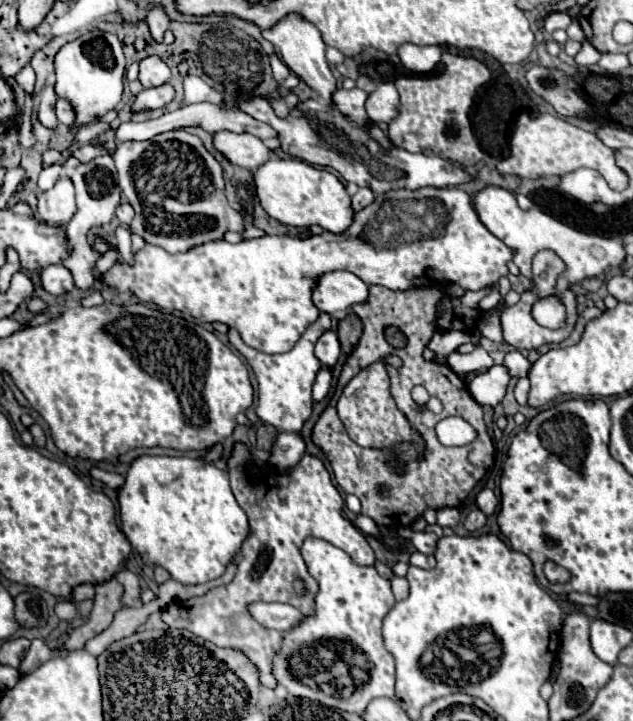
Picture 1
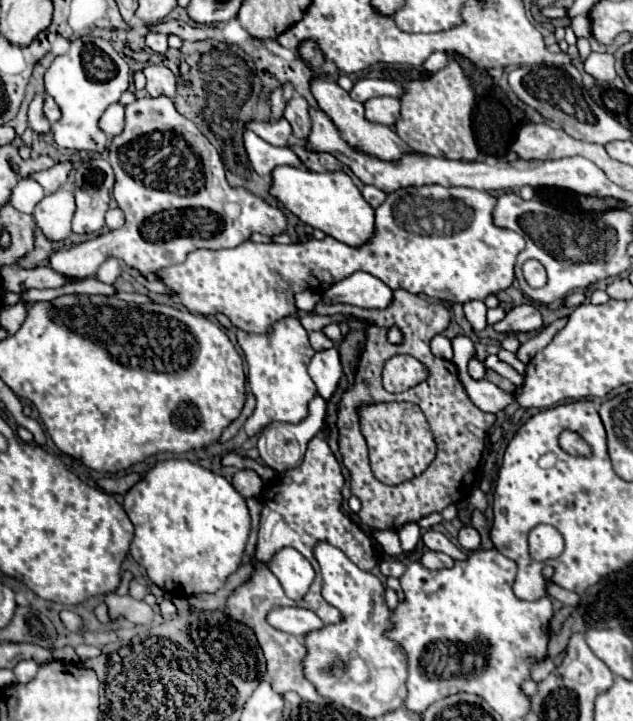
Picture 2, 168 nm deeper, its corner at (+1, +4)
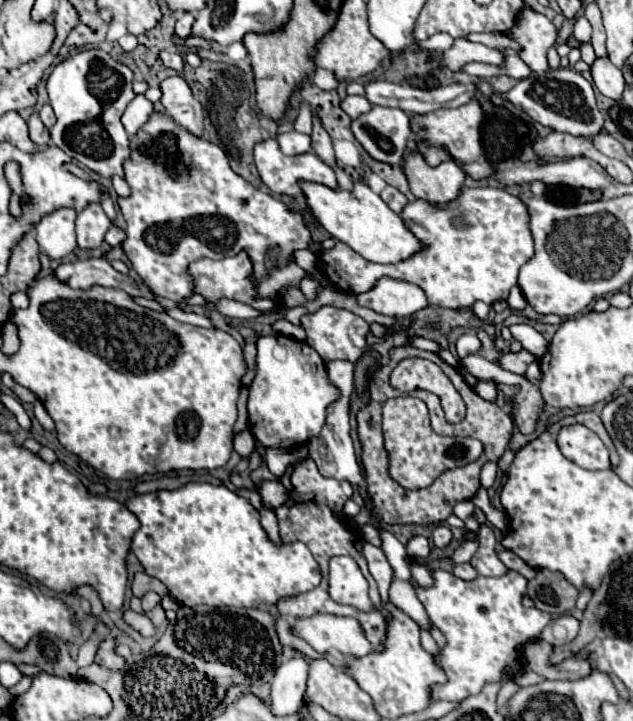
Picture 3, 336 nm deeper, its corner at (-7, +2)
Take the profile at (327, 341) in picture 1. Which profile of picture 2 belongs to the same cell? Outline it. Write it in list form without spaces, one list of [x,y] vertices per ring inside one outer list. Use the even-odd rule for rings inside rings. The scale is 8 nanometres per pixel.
[[[330,348],[324,352],[316,352],[316,356],[312,358],[312,362],[308,366],[308,374],[318,388],[318,394],[328,402],[334,396],[338,382],[342,378],[342,366],[340,366],[340,358],[338,358],[338,350]]]

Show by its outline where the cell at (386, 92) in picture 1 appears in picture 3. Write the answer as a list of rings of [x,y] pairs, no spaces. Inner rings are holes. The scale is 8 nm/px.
[[[372,106],[370,112],[352,120],[352,132],[374,160],[400,164],[412,134],[408,122],[410,116],[400,108]]]

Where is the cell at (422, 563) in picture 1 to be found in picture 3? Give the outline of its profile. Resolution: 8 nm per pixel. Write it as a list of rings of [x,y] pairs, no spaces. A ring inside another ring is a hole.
[[[454,564],[452,566],[452,574],[462,578],[462,580],[472,580],[472,578],[478,576],[478,572],[470,564]]]

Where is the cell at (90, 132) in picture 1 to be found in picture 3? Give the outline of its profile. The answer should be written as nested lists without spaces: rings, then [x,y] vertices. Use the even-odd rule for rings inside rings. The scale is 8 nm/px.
[[[138,94],[124,110],[122,114],[122,124],[128,134],[136,134],[138,128],[148,120],[148,114],[152,114],[152,102],[146,100],[142,94]]]

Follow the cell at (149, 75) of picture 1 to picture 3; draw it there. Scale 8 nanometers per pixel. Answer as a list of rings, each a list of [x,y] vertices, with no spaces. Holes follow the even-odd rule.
[[[168,76],[160,82],[162,106],[166,112],[186,130],[200,136],[202,134],[202,106],[190,92],[190,86],[182,76]]]

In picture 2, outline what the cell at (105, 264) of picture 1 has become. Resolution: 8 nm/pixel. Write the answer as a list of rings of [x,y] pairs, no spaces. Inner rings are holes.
[[[166,96],[138,98],[126,106],[126,126],[122,134],[112,138],[108,162],[116,174],[112,198],[126,214],[126,222],[104,238],[98,236],[70,250],[54,252],[50,266],[64,276],[96,276],[104,260],[118,258],[136,268],[146,280],[158,280],[158,270],[184,262],[194,250],[234,248],[254,232],[266,236],[286,232],[288,220],[280,208],[246,188],[234,188],[226,182],[216,148],[196,124],[176,112]]]

